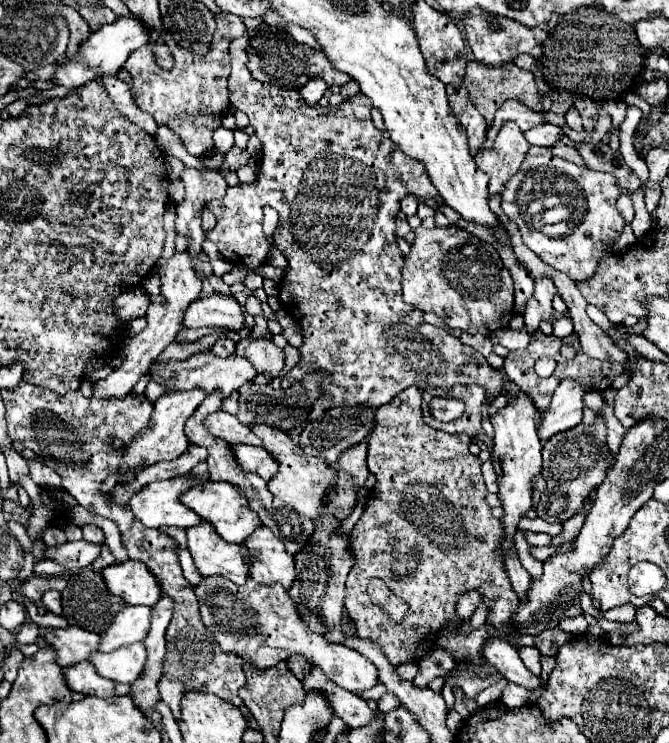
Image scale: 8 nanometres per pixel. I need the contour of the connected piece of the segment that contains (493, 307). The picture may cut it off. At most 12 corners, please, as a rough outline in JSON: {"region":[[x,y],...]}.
{"region":[[455,224],[415,230],[403,300],[449,328],[513,318],[493,244]]}

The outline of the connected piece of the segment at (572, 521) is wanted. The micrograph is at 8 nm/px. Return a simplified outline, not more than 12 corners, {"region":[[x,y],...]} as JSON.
{"region":[[585,502],[585,512],[575,514],[563,526],[563,534],[551,540],[551,546],[573,540],[583,526],[591,502]]}

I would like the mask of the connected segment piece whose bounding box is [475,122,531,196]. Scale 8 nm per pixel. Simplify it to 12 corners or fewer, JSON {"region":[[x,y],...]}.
{"region":[[507,122],[493,150],[475,156],[489,168],[489,196],[503,192],[529,152],[523,132]]}

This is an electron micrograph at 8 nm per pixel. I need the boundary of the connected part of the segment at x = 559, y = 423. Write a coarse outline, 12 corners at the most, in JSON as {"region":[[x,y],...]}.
{"region":[[561,380],[551,408],[539,412],[543,442],[583,420],[585,390]]}

